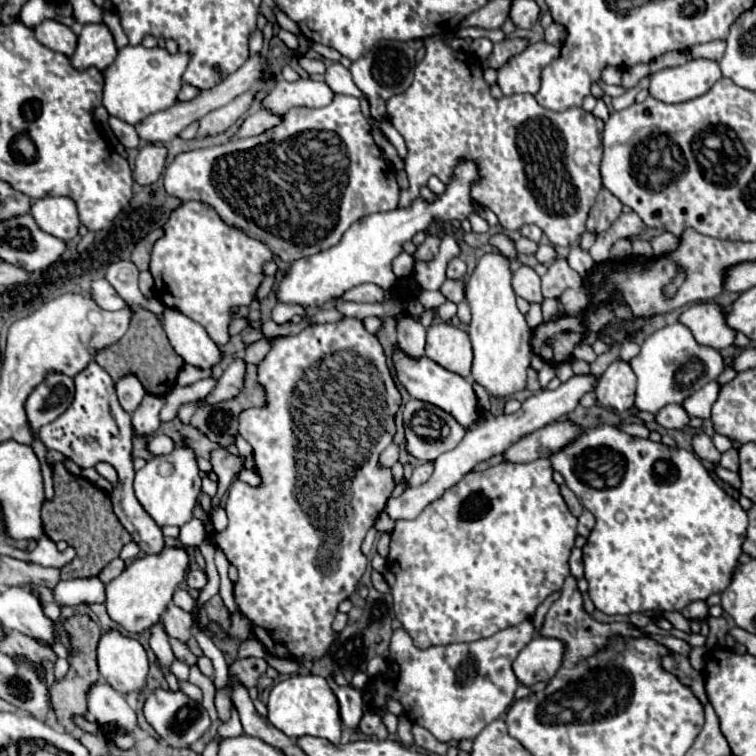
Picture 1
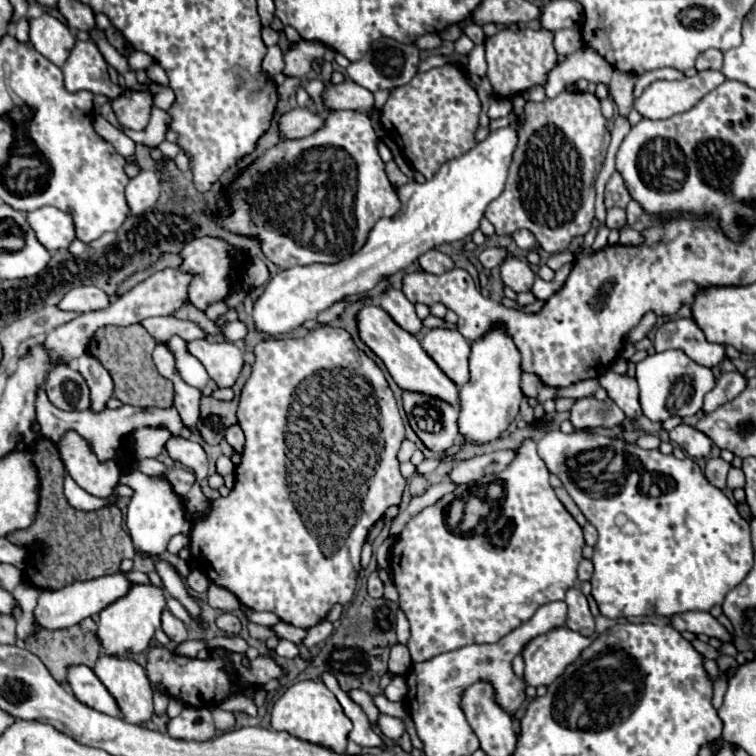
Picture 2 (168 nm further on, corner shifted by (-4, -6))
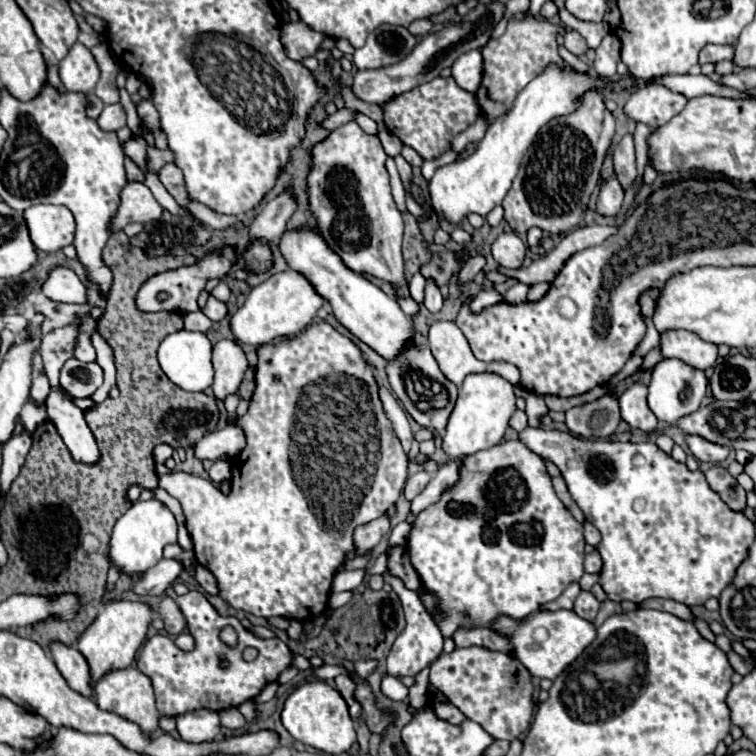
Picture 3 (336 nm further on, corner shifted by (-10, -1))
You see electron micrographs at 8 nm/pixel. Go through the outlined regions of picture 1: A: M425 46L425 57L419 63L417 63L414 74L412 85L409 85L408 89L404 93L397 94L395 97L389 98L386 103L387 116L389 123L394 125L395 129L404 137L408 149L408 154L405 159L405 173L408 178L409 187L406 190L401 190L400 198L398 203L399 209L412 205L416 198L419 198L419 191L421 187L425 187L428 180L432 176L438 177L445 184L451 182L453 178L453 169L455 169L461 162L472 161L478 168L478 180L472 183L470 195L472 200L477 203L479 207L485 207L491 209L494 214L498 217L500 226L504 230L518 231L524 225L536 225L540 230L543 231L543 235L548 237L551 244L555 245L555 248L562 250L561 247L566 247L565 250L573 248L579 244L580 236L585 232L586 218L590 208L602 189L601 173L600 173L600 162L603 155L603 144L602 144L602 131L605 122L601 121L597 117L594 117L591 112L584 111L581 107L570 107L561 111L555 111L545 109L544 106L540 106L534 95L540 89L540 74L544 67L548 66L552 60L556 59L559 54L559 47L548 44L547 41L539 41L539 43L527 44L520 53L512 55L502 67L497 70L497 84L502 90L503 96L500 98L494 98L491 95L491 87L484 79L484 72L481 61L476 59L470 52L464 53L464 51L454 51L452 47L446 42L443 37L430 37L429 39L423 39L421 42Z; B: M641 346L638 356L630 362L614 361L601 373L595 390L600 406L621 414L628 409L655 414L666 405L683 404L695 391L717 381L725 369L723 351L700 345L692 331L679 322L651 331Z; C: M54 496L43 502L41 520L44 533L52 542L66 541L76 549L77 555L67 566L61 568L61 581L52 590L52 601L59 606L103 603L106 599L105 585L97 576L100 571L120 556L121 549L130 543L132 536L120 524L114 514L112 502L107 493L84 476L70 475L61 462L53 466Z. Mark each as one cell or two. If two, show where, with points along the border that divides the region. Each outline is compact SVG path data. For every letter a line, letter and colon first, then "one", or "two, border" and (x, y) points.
A: two, border (533, 95), (529, 92), (523, 92), (503, 96)
B: two, border (630, 362), (629, 364), (636, 378), (634, 410)
C: two, border (96, 576), (78, 578), (61, 580)

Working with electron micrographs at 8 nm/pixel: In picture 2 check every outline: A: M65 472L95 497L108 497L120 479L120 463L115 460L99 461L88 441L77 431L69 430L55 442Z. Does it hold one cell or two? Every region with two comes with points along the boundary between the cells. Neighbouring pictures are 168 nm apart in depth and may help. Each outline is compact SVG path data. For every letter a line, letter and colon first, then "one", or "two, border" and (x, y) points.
A: one

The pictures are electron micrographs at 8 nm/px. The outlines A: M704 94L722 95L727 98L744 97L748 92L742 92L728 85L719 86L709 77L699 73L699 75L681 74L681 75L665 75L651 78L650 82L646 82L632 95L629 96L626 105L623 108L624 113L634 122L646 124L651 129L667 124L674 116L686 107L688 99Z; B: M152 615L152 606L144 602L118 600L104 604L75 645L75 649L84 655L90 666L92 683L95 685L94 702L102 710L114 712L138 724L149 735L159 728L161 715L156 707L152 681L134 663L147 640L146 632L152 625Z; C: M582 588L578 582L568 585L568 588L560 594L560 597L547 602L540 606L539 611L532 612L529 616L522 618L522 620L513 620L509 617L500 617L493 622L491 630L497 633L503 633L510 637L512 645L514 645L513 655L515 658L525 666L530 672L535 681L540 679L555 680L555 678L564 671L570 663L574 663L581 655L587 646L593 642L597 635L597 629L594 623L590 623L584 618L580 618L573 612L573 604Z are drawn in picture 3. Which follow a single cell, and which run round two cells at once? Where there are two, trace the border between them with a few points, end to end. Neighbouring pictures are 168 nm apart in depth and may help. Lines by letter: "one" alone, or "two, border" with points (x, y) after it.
A: two, border (650, 82), (661, 83), (673, 91), (678, 91), (687, 99)
B: two, border (133, 664), (111, 669), (95, 685)
C: two, border (572, 610), (555, 609), (539, 611)

